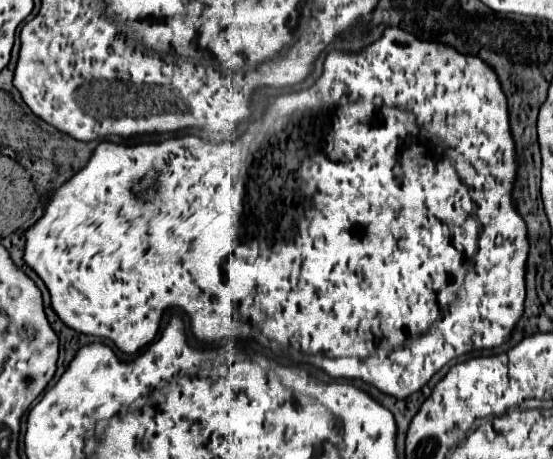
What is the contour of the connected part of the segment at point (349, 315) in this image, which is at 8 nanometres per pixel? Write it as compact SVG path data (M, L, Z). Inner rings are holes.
M390 27L376 43L358 55L342 51L330 53L322 77L310 89L270 99L264 117L256 121L254 127L248 127L234 143L212 145L194 135L142 145L100 143L90 161L52 193L44 217L28 229L24 261L44 281L54 311L68 327L84 335L110 339L124 353L136 353L155 340L162 311L168 307L184 309L190 317L192 333L206 343L222 343L228 339L234 329L232 315L238 311L240 321L254 323L262 335L278 343L278 353L286 353L286 357L294 361L314 363L332 377L362 379L392 397L404 399L420 391L450 359L470 353L472 349L502 345L522 317L528 235L526 223L512 205L516 167L508 105L494 69L478 57L462 55L434 41L420 41L398 27ZM350 93L382 93L382 97L350 97ZM420 131L440 139L442 149L436 149L440 143L430 143Z

